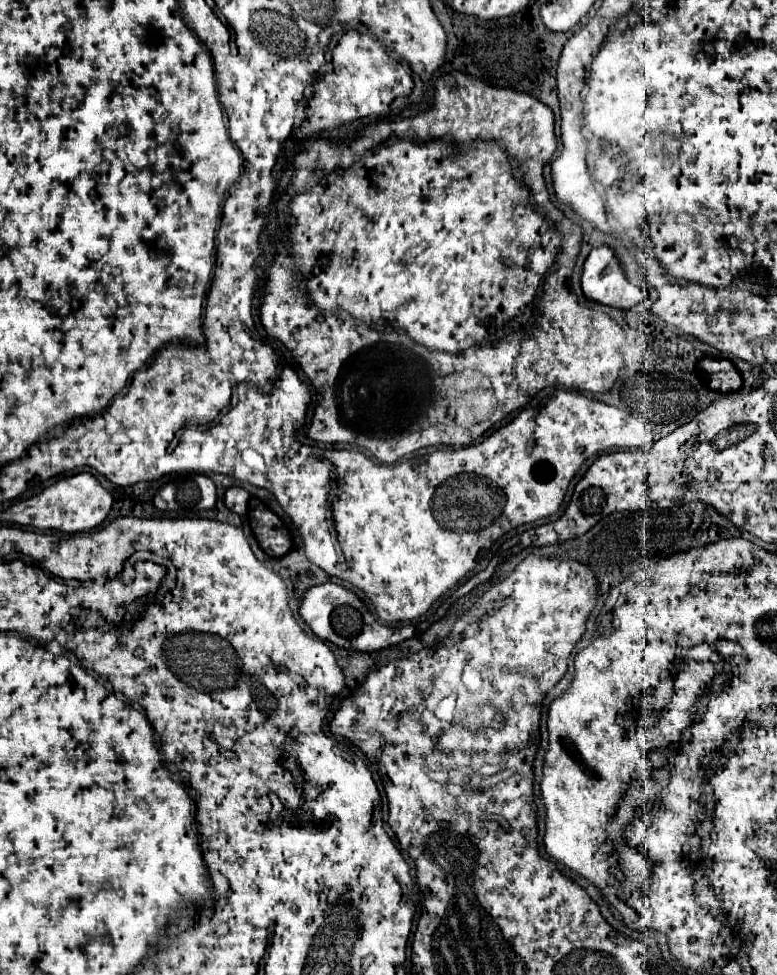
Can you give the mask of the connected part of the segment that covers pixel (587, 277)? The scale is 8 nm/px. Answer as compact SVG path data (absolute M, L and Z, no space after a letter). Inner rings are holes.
M598 247L592 249L586 263L584 263L584 273L582 273L582 291L586 295L586 299L602 303L602 305L610 305L616 309L632 309L638 303L642 303L646 299L646 291L640 287L634 287L628 283L628 279L622 273L622 267L614 255L614 251L610 247ZM608 267L608 273L602 275L602 271Z

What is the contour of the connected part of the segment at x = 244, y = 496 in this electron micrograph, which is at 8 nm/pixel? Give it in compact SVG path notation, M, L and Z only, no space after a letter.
M230 487L226 491L226 507L238 515L244 515L246 509L248 509L248 501L250 501L250 495L248 491L240 489L240 487Z

